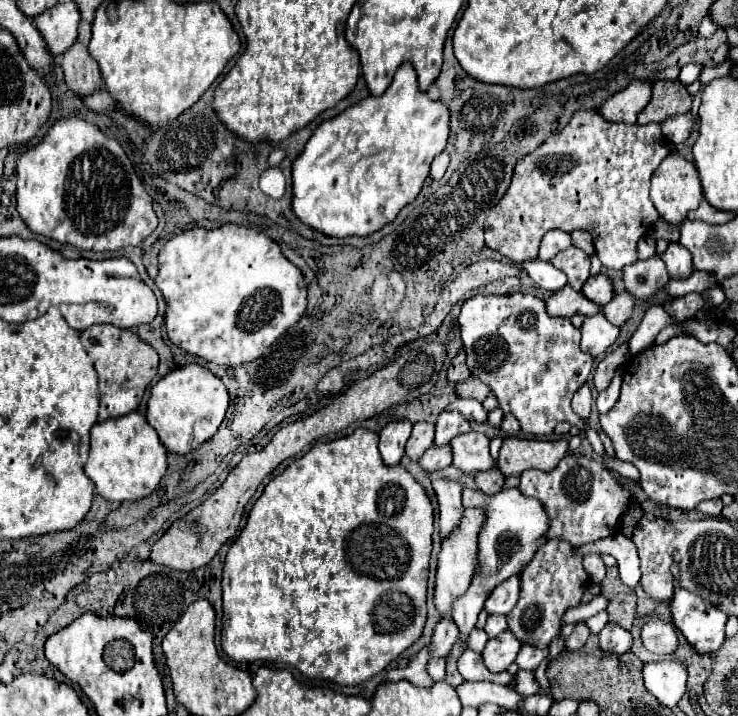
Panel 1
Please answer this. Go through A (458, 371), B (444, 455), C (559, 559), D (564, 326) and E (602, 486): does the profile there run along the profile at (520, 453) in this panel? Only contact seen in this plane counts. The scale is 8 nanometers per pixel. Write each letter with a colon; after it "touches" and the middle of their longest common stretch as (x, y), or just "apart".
A: apart
B: apart
C: apart
D: touches (531, 436)
E: touches (543, 469)

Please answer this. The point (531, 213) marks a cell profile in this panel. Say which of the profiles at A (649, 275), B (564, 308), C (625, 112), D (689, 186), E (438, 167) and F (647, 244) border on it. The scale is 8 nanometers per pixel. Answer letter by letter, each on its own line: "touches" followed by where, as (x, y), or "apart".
A: touches (628, 264)
B: apart
C: touches (614, 121)
D: touches (652, 201)
E: apart
F: touches (638, 242)

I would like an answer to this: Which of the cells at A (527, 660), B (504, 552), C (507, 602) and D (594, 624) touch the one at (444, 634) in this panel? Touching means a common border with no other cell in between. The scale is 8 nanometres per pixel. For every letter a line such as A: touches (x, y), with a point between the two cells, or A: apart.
A: apart
B: touches (459, 633)
C: apart
D: apart

